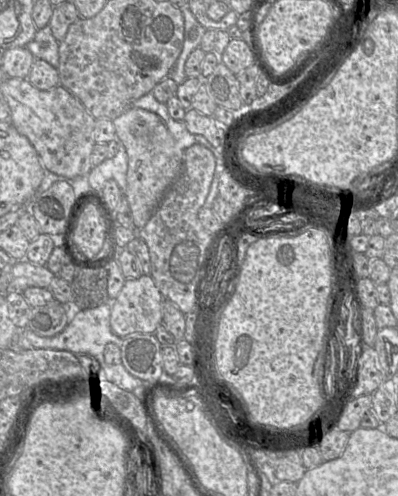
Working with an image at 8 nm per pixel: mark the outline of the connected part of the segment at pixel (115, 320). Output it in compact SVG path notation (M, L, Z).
M150 275L126 278L117 298L111 302L110 326L112 331L126 337L133 333L155 333L162 323L163 296Z

